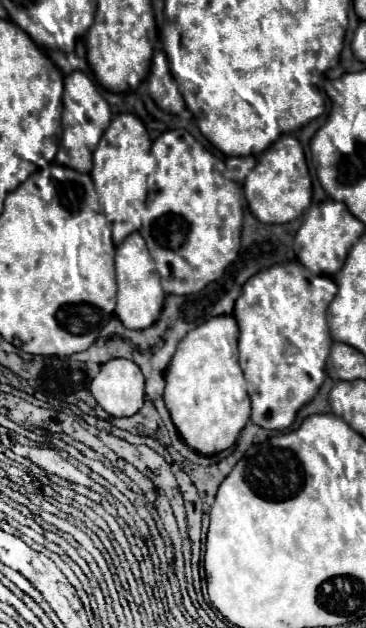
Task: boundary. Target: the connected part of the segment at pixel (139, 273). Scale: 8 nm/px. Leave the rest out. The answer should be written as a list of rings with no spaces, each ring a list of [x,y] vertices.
[[[133,232],[123,240],[121,246],[117,246],[115,254],[115,268],[117,268],[117,308],[115,316],[133,330],[149,328],[161,314],[165,292],[161,288],[161,278],[157,276],[157,268],[153,264],[153,258],[145,246],[145,240],[139,232]]]

